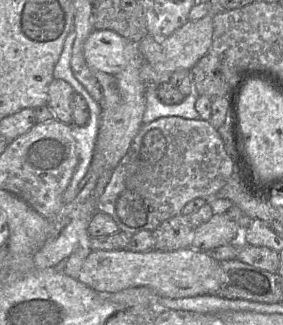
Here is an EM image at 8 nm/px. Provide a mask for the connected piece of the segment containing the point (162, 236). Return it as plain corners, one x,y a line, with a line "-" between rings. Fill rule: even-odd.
180,214
164,221
154,231
154,249
175,251
189,248
194,236
195,227
189,215

